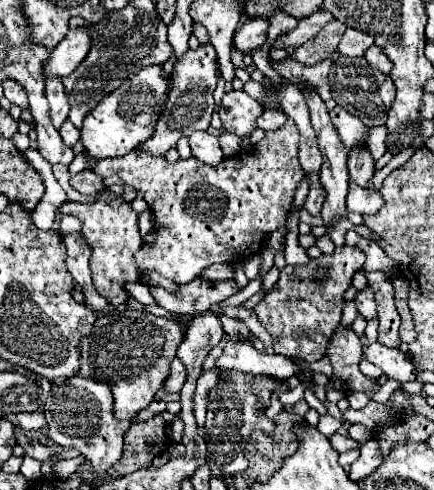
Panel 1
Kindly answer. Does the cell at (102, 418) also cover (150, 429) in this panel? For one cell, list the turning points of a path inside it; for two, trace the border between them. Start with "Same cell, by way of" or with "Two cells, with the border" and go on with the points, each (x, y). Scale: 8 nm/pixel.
Two cells, with the border (106, 477), (107, 470), (113, 464), (116, 464), (122, 456), (124, 437), (127, 430), (131, 427), (132, 421)

